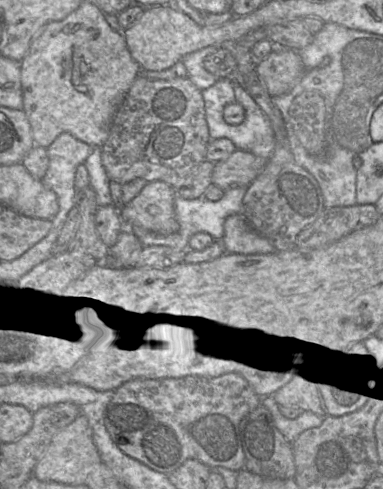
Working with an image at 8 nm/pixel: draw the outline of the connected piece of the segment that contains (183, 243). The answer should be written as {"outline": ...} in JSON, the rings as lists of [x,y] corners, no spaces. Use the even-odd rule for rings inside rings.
{"outline":[[[247,186],[233,187],[225,191],[224,196],[218,201],[210,201],[204,196],[196,199],[185,199],[179,196],[174,198],[174,211],[179,223],[179,230],[170,235],[161,235],[142,228],[134,227],[130,230],[144,244],[164,245],[176,250],[189,250],[189,239],[198,232],[210,234],[215,241],[221,240],[224,235],[224,222],[232,214],[240,214],[242,209],[243,197]]]}

